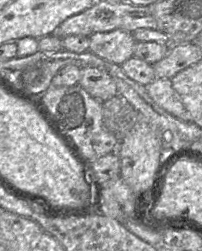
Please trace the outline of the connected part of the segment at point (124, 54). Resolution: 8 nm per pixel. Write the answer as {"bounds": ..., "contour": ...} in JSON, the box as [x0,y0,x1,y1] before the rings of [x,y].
{"bounds":[89,29,137,66],"contour":[[[122,29],[94,33],[89,38],[90,52],[120,66],[133,57],[137,43],[132,33]]]}

